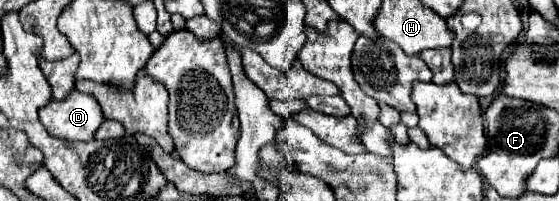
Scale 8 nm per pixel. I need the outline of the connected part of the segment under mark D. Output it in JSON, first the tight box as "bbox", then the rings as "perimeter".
{"bbox":[39,91,105,141],"perimeter":[[[73,91],[65,101],[51,101],[39,109],[45,129],[65,141],[91,141],[93,133],[105,121],[93,95]]]}

